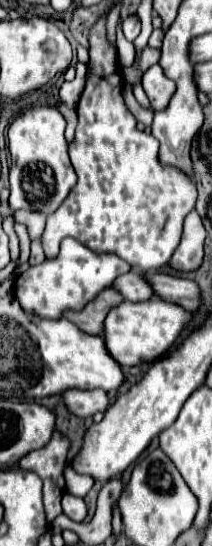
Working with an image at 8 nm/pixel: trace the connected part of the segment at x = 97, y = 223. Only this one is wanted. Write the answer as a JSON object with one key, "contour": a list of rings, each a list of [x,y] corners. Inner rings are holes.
{"contour":[[[104,20],[96,22],[90,32],[90,78],[78,102],[78,126],[76,136],[70,142],[70,160],[78,174],[76,186],[70,190],[66,202],[46,218],[46,228],[42,234],[42,248],[46,258],[54,258],[58,254],[58,246],[64,238],[76,238],[86,248],[96,254],[112,252],[130,266],[138,266],[144,272],[158,270],[168,264],[172,258],[180,236],[182,222],[186,214],[194,208],[196,202],[196,184],[194,180],[178,168],[162,166],[158,158],[158,140],[150,138],[146,132],[136,130],[136,120],[128,112],[122,100],[122,74],[116,62],[116,48],[106,42],[106,26]]]}

